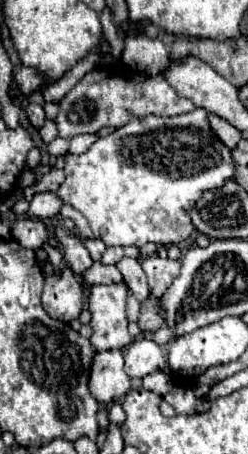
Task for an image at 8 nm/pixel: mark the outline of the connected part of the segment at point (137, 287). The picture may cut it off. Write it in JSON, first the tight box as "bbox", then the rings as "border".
{"bbox":[117,257,151,303],"border":[[[123,257],[119,263],[117,263],[117,269],[123,273],[123,279],[125,283],[129,285],[131,293],[135,295],[135,299],[139,303],[147,301],[149,295],[151,295],[151,289],[147,285],[147,277],[139,265],[137,259],[131,259],[131,257]]]}

